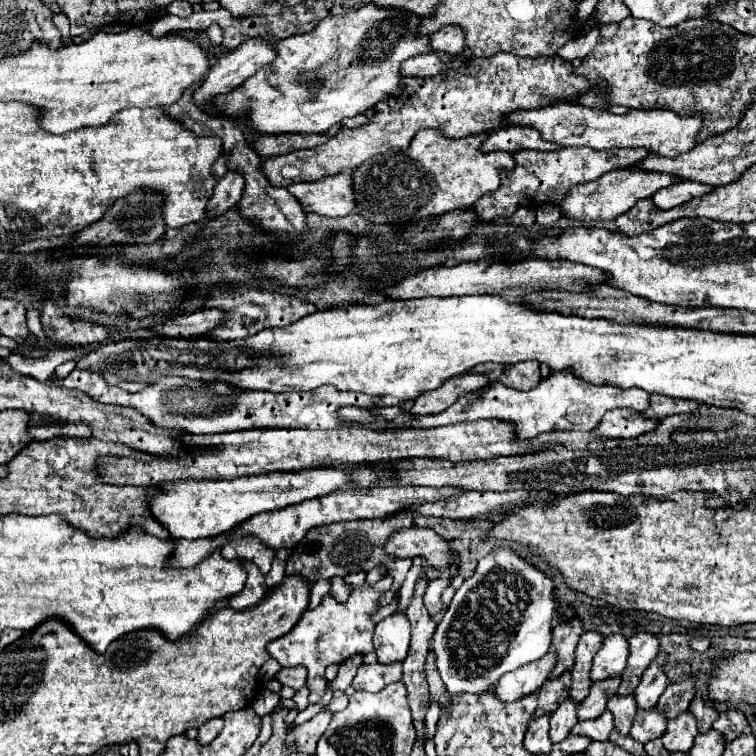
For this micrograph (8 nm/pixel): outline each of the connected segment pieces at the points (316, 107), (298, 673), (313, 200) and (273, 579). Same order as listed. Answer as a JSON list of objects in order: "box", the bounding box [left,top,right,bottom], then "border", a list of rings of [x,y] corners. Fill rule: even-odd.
[{"box":[212,3,432,133],"border":[[[366,3],[348,15],[326,17],[314,31],[280,41],[274,63],[262,67],[230,95],[214,99],[212,109],[232,117],[242,115],[260,133],[324,133],[334,123],[366,113],[378,101],[402,91],[402,61],[432,51],[430,35],[418,33],[420,23],[422,17],[412,11],[384,9],[376,3]],[[316,79],[322,79],[324,85],[316,101],[310,101],[308,89],[298,81]]]},{"box":[278,667,306,689],"border":[[[284,667],[278,671],[278,681],[282,685],[288,685],[288,687],[294,687],[294,689],[300,689],[306,685],[306,667]]]},{"box":[292,173,356,217],"border":[[[338,173],[312,183],[294,183],[292,195],[302,203],[306,211],[328,217],[350,215],[356,207],[356,193],[352,175]]]},{"box":[266,559,286,587],"border":[[[274,559],[272,561],[272,569],[266,575],[266,585],[268,587],[274,587],[274,585],[278,585],[284,579],[284,567],[286,567],[286,563],[282,559]]]}]

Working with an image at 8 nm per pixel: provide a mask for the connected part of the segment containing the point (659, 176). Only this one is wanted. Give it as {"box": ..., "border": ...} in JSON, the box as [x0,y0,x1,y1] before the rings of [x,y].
{"box":[562,169,684,221],"border":[[[614,169],[590,183],[582,183],[582,185],[574,187],[574,191],[570,195],[566,195],[566,199],[562,203],[562,213],[566,213],[572,219],[610,221],[610,219],[616,219],[618,215],[622,215],[622,211],[628,211],[630,207],[634,207],[634,203],[638,199],[646,199],[646,197],[654,195],[654,191],[658,191],[662,187],[670,187],[680,181],[684,181],[684,179],[678,179],[668,173],[654,173],[654,171],[640,171],[640,169],[632,169],[632,171]]]}

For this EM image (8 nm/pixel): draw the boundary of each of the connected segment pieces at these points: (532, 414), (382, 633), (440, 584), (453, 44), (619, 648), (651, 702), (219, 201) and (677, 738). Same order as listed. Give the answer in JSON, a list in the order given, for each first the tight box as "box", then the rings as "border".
[{"box":[414,369,650,439],"border":[[[562,369],[562,371],[550,371],[548,377],[542,377],[540,383],[528,391],[510,389],[500,381],[490,383],[480,399],[474,399],[474,393],[464,395],[464,399],[458,399],[458,403],[454,403],[452,407],[448,407],[438,415],[416,417],[418,423],[414,427],[426,429],[426,427],[438,427],[438,425],[450,425],[450,423],[462,423],[474,419],[502,419],[502,421],[510,421],[516,427],[518,439],[534,439],[536,435],[552,429],[592,431],[598,427],[604,413],[616,407],[646,411],[646,407],[650,407],[650,393],[638,387],[622,389],[614,385],[592,385],[582,377],[578,377],[572,369]]]},{"box":[374,613,410,663],"border":[[[392,613],[374,629],[374,651],[378,663],[404,661],[410,643],[410,623],[404,613]]]},{"box":[424,573,448,619],"border":[[[440,573],[438,579],[428,581],[428,589],[426,589],[426,593],[424,593],[424,605],[426,605],[428,613],[430,613],[434,619],[440,619],[440,615],[444,613],[442,591],[446,589],[446,585],[448,585],[448,575],[446,575],[446,573]]]},{"box":[432,25,466,55],"border":[[[446,25],[440,27],[434,35],[432,35],[432,47],[438,53],[448,53],[448,55],[460,55],[466,47],[466,33],[460,27],[454,25]]]},{"box":[590,635,628,681],"border":[[[624,635],[604,637],[604,645],[596,653],[594,665],[590,671],[592,681],[620,675],[626,667],[626,661],[628,661],[628,639]]]},{"box":[634,651,668,709],"border":[[[660,651],[658,657],[654,659],[654,663],[646,669],[646,673],[642,675],[642,681],[640,685],[636,687],[634,695],[636,695],[636,703],[640,709],[650,709],[658,703],[658,697],[662,695],[662,691],[666,689],[668,685],[668,675],[662,671],[664,669],[664,663],[668,659],[668,653],[666,651]]]},{"box":[208,171,244,217],"border":[[[228,171],[222,179],[218,179],[218,185],[214,189],[214,195],[210,199],[210,211],[208,217],[218,217],[230,207],[234,207],[244,191],[244,179],[242,173]]]},{"box":[662,711,698,751],"border":[[[684,711],[682,715],[668,721],[662,743],[668,751],[690,751],[696,735],[698,735],[698,727],[694,715],[690,711]]]}]

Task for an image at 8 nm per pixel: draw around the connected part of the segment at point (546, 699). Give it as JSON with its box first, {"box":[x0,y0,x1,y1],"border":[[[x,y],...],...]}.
{"box":[534,671,572,717],"border":[[[564,671],[564,675],[560,675],[556,679],[548,679],[538,691],[538,707],[536,707],[534,717],[540,717],[544,713],[552,713],[568,697],[570,683],[572,683],[570,671]]]}

